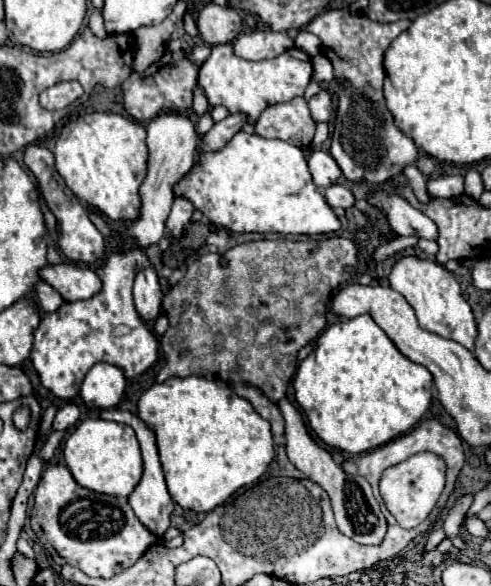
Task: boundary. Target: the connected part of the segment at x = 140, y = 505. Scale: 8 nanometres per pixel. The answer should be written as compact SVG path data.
M105 409L101 411L101 417L103 419L111 419L111 421L121 421L129 427L133 427L135 435L137 435L137 441L141 445L141 457L143 457L143 477L141 481L137 483L137 487L133 489L133 493L129 495L129 505L133 507L135 515L139 517L139 521L157 537L161 537L167 529L169 529L169 521L171 521L171 513L175 509L175 503L167 491L167 485L165 485L165 477L163 477L163 471L161 471L161 463L159 463L159 455L157 455L157 445L155 445L155 433L153 429L141 421L137 417L137 413L131 413L131 411L121 411L121 409Z

